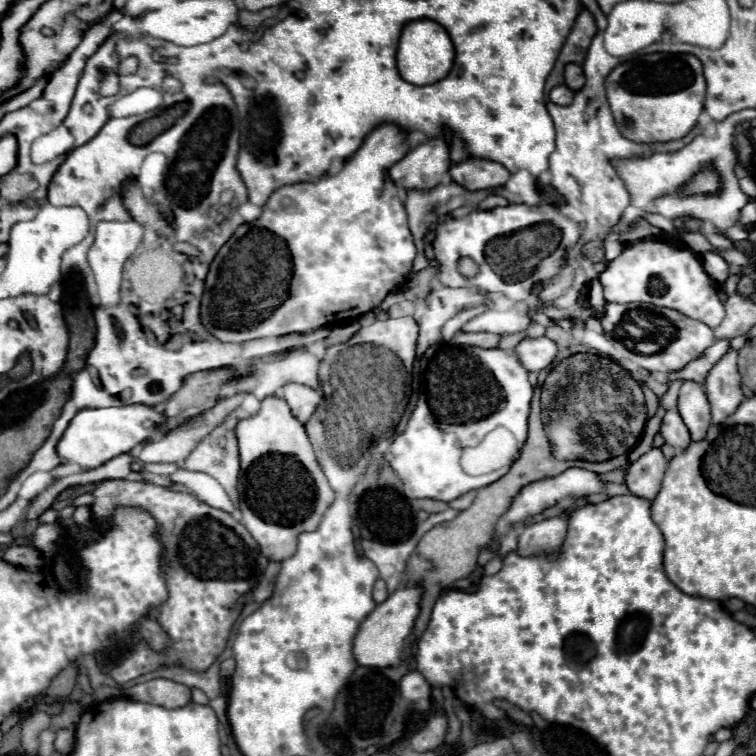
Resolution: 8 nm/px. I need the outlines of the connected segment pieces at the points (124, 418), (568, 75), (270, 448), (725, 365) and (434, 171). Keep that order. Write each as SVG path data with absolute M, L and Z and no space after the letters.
M130 404L118 408L86 408L70 420L66 432L62 434L56 446L56 452L62 458L62 462L72 462L82 466L84 470L92 470L112 460L114 456L130 452L134 446L142 444L158 430L162 422L164 416L144 404Z
M568 64L564 70L564 78L566 78L568 88L572 90L580 90L584 86L584 72L578 64Z
M278 396L264 398L258 414L238 422L236 438L240 448L242 524L268 560L286 560L296 552L298 536L318 528L336 492L314 456L304 424L298 422L286 400Z
M728 350L704 380L706 396L712 404L712 424L726 420L744 400L742 376L738 372L738 352Z
M436 136L412 148L390 168L392 180L402 188L432 188L440 184L450 168L450 148L444 138Z

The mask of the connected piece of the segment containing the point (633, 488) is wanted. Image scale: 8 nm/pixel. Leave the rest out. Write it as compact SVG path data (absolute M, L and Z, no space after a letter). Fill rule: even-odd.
M652 448L628 468L624 476L624 484L634 496L644 500L654 500L656 494L660 492L664 468L666 468L666 458L662 450Z

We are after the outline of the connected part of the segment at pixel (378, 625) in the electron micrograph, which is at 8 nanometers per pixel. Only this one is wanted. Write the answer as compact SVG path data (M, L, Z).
M404 584L394 594L388 596L386 602L378 604L376 610L364 620L356 638L354 638L354 656L360 666L368 668L390 668L400 664L400 654L404 648L404 640L410 636L414 622L420 614L420 600L424 588L420 584Z

